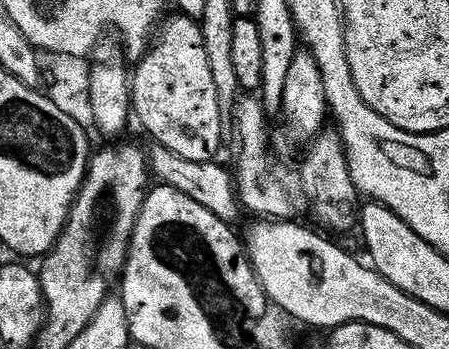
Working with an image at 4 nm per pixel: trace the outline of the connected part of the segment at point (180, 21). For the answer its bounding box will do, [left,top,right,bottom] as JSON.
[130,16,222,161]

